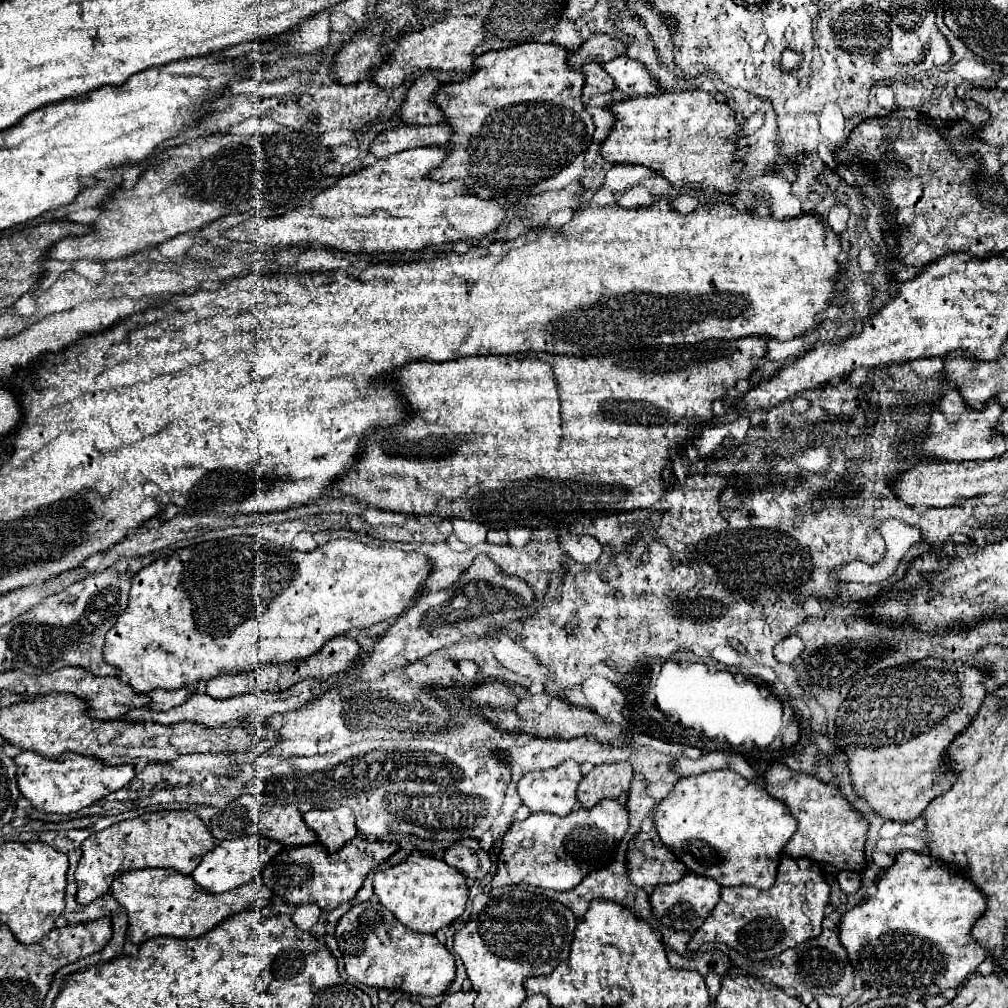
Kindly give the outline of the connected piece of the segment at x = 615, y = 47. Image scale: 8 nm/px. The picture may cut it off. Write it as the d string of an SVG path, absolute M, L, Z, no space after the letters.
M597 33L597 35L591 35L587 41L583 41L581 47L569 55L567 65L581 69L585 63L591 63L591 61L607 63L623 53L625 53L625 45L619 39Z

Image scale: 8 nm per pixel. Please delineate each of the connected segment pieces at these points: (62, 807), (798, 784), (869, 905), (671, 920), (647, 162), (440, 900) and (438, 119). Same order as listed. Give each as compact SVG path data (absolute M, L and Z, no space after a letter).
M21 751L15 757L19 791L37 811L43 813L73 813L97 803L113 791L123 789L133 777L133 765L103 765L95 757L83 757L75 753L61 755L59 759L47 759L35 751Z
M773 763L765 771L765 789L775 799L783 801L791 815L799 821L799 829L785 845L785 855L789 857L809 857L821 863L823 871L833 875L837 871L863 871L867 867L865 859L865 839L869 823L863 815L851 807L851 803L841 795L839 787L819 781L809 773L795 773L783 763Z
M901 851L895 857L895 865L877 881L877 897L871 897L863 905L847 911L839 923L839 939L845 945L853 963L855 975L869 987L899 995L937 995L961 983L975 973L977 965L989 955L973 937L973 923L985 913L987 903L983 891L979 891L969 877L961 875L957 867L945 865L933 855L921 851Z
M687 873L681 881L671 883L671 885L657 885L655 891L651 893L651 905L659 921L667 927L675 929L685 929L685 931L695 931L703 925L703 919L713 911L715 903L719 903L719 891L721 885L713 883L713 879L699 877L695 873Z
M681 91L633 97L607 107L613 111L615 123L599 147L605 161L649 167L675 187L701 185L719 193L733 191L735 175L729 173L729 167L737 161L737 145L729 137L737 135L737 119L727 103L719 103L707 91Z
M413 851L409 859L399 865L377 871L373 887L381 905L385 905L403 925L419 933L437 933L441 927L451 925L465 911L467 903L465 877L445 861L435 861L421 851Z
M431 73L417 77L409 87L403 105L399 107L401 123L405 125L443 123L445 117L439 105L433 103L433 95L437 93L437 89L439 89L439 81Z

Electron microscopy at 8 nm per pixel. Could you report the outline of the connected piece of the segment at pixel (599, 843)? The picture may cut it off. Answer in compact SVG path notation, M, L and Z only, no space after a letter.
M605 799L605 803L597 803L591 809L581 807L567 817L535 813L525 821L515 821L503 835L493 887L529 883L553 891L569 891L577 887L587 873L611 863L615 847L623 839L627 827L627 807L617 799Z

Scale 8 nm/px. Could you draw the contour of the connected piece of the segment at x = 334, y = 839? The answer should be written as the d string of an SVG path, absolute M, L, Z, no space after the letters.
M349 807L337 809L313 809L303 813L305 823L317 833L319 841L327 847L327 851L339 851L349 839L357 835L355 829L355 815Z

